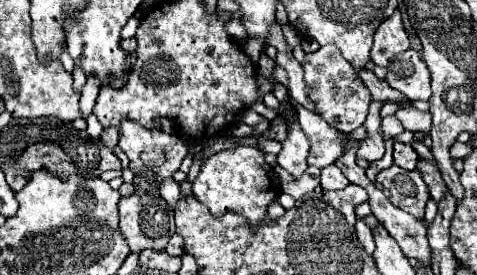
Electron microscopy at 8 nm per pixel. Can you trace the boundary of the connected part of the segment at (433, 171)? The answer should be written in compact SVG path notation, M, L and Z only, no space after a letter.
M418 158L418 170L420 170L420 174L422 174L422 178L424 178L424 182L426 182L428 190L430 190L430 196L436 202L440 202L440 198L444 196L444 190L446 190L446 184L444 184L444 180L440 176L440 170L432 162L428 162L424 158Z

